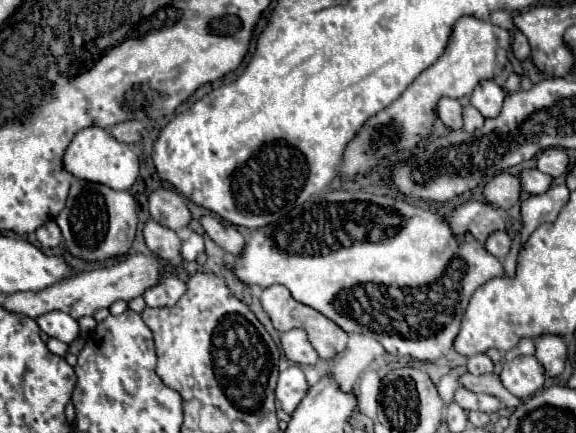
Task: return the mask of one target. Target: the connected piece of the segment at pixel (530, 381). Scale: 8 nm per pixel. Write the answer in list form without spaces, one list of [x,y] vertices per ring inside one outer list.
[[[517,356],[511,362],[505,362],[501,370],[501,382],[517,398],[533,396],[545,384],[545,370],[535,356]]]

